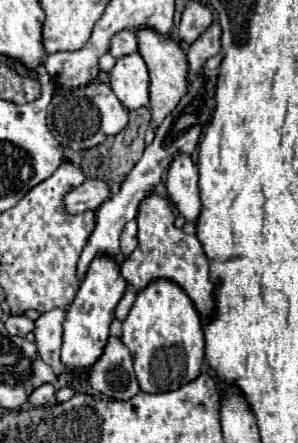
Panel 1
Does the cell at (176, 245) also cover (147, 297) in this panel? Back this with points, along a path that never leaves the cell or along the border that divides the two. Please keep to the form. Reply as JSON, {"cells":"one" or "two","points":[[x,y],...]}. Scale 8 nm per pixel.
{"cells":"two","points":[[137,291],[148,286],[156,278],[173,280],[188,294],[190,300],[194,302],[194,306],[196,306],[196,310],[201,314],[203,321]]}

